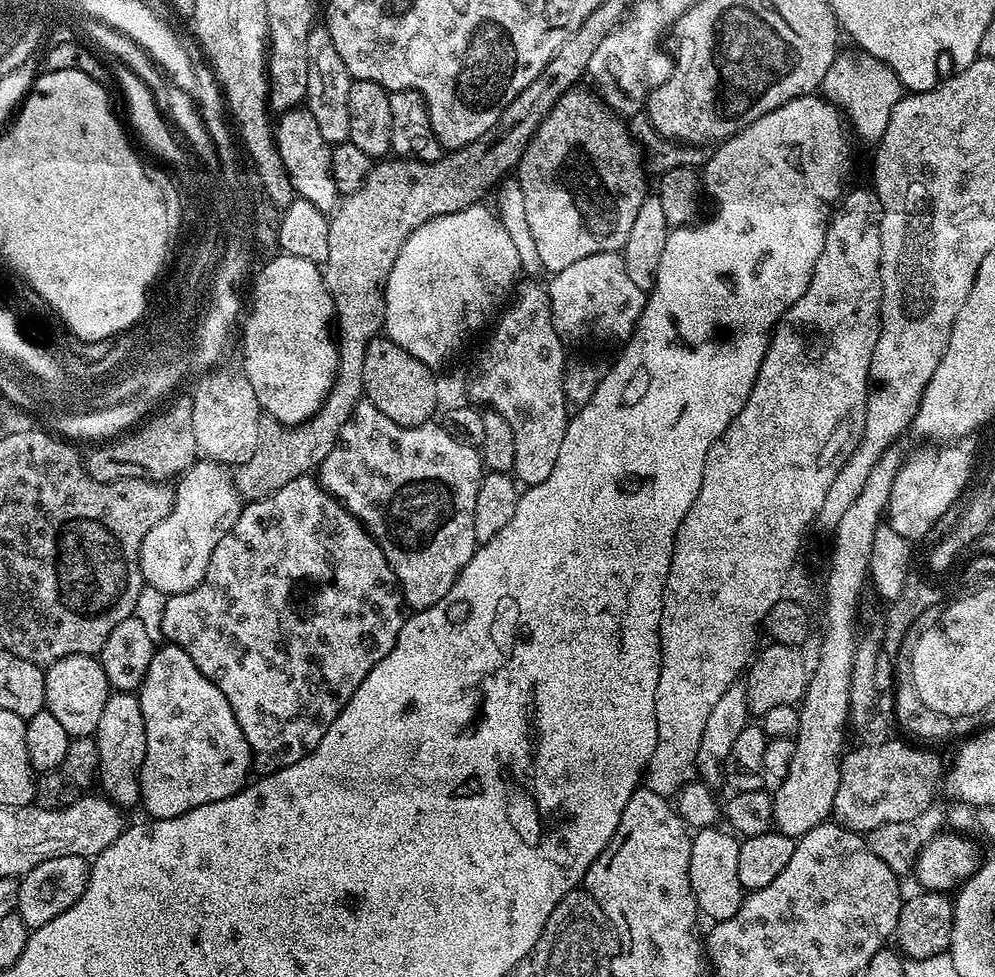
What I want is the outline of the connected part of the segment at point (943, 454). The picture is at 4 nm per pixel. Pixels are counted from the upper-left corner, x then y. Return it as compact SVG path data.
M948 442L943 446L920 446L917 452L907 453L906 459L901 463L898 470L898 478L894 478L894 486L890 490L890 498L886 509L886 522L894 530L898 530L898 534L905 542L917 542L952 507L956 504L956 499L964 492L964 487L968 484L968 479L972 476L972 448L968 442Z

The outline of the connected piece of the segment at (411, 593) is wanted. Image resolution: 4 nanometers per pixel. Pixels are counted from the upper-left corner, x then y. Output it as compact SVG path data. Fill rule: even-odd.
M367 398L362 399L355 406L354 412L350 414L349 421L342 426L337 444L330 450L330 454L327 454L318 469L318 479L323 484L324 489L331 496L336 497L347 508L351 516L359 518L361 524L368 529L369 534L378 537L380 548L386 554L386 562L390 562L397 580L400 581L400 588L404 591L405 605L412 610L429 608L437 604L442 598L446 598L450 586L454 586L454 582L462 574L462 570L468 565L473 554L476 553L478 541L474 534L474 502L478 502L480 482L485 475L486 469L479 451L458 438L451 437L439 423L429 422L413 428L398 426L398 422L390 422L390 418L386 418L386 414L382 414L382 410L378 410L378 406L374 406Z

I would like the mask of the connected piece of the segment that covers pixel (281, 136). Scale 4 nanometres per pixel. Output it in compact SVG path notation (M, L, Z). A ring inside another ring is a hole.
M304 106L279 113L274 124L274 135L276 149L282 158L284 169L288 171L293 193L299 199L312 202L318 210L331 213L338 203L338 185L332 176L332 148L326 138L322 138L314 114L310 114Z

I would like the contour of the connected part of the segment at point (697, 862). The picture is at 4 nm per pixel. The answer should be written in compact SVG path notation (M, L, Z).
M705 826L692 836L690 850L690 882L696 907L709 916L709 921L719 922L734 918L742 906L746 889L738 882L738 850L740 840L731 831L720 826Z

